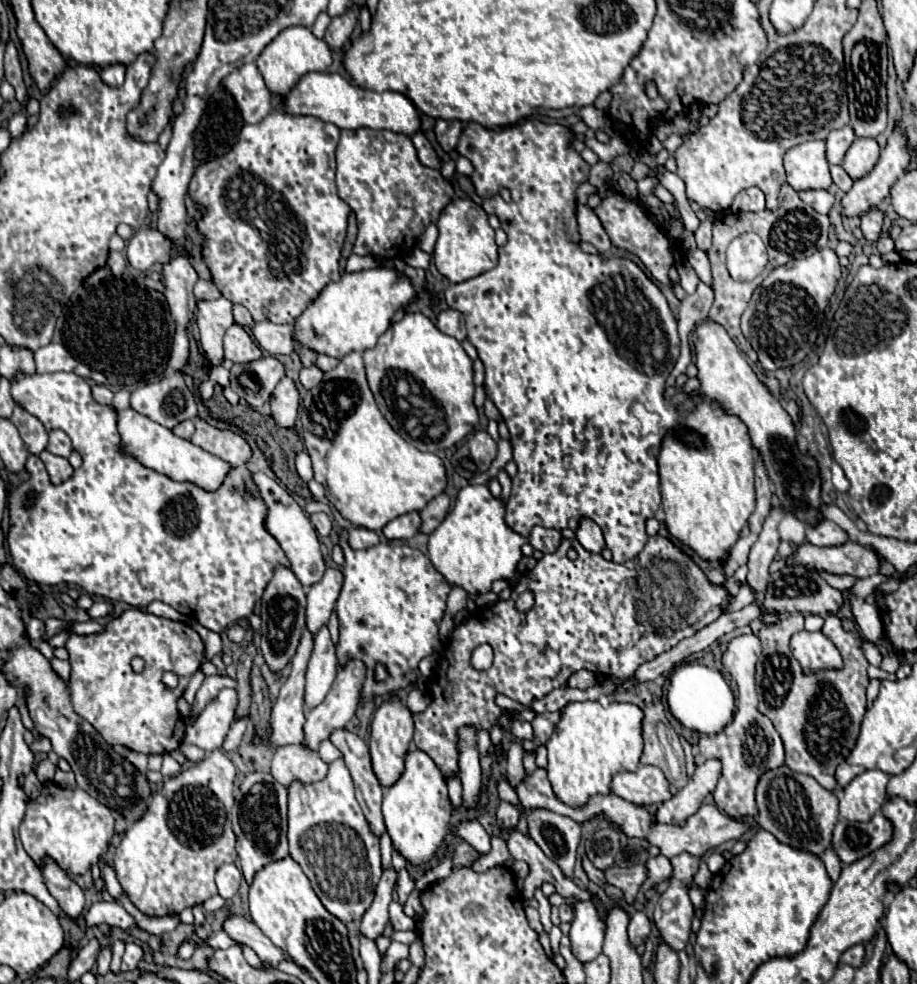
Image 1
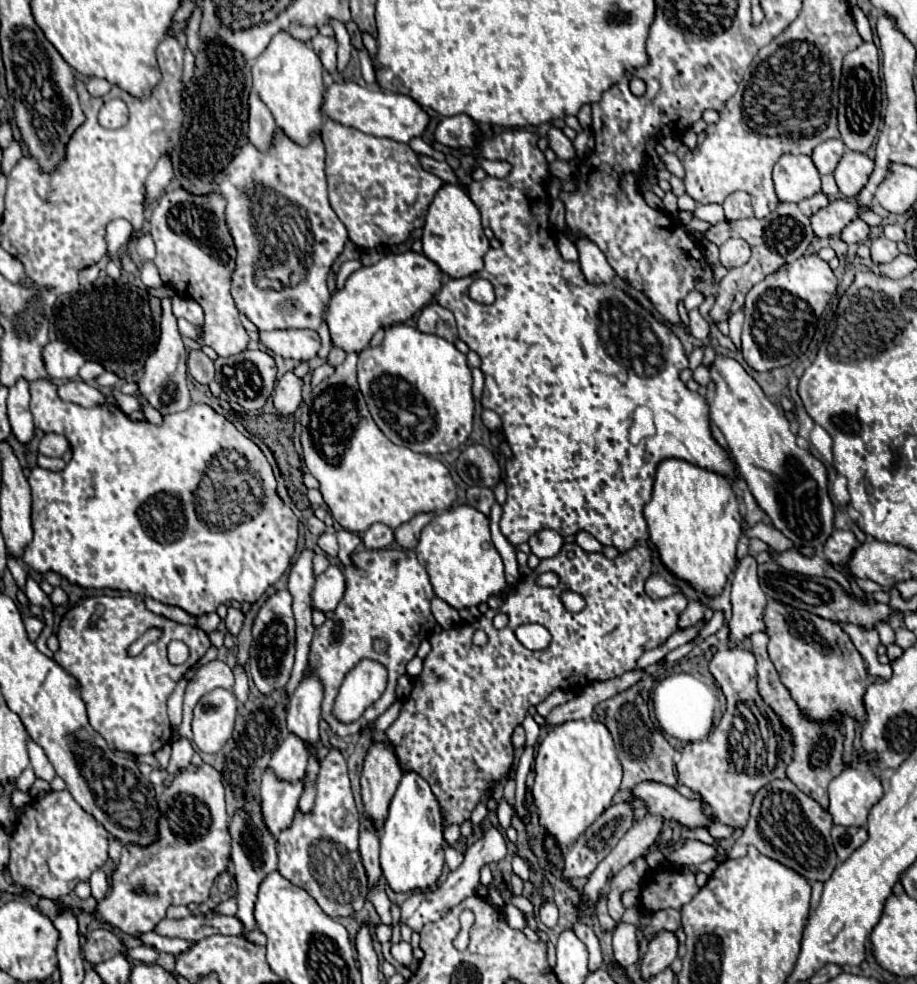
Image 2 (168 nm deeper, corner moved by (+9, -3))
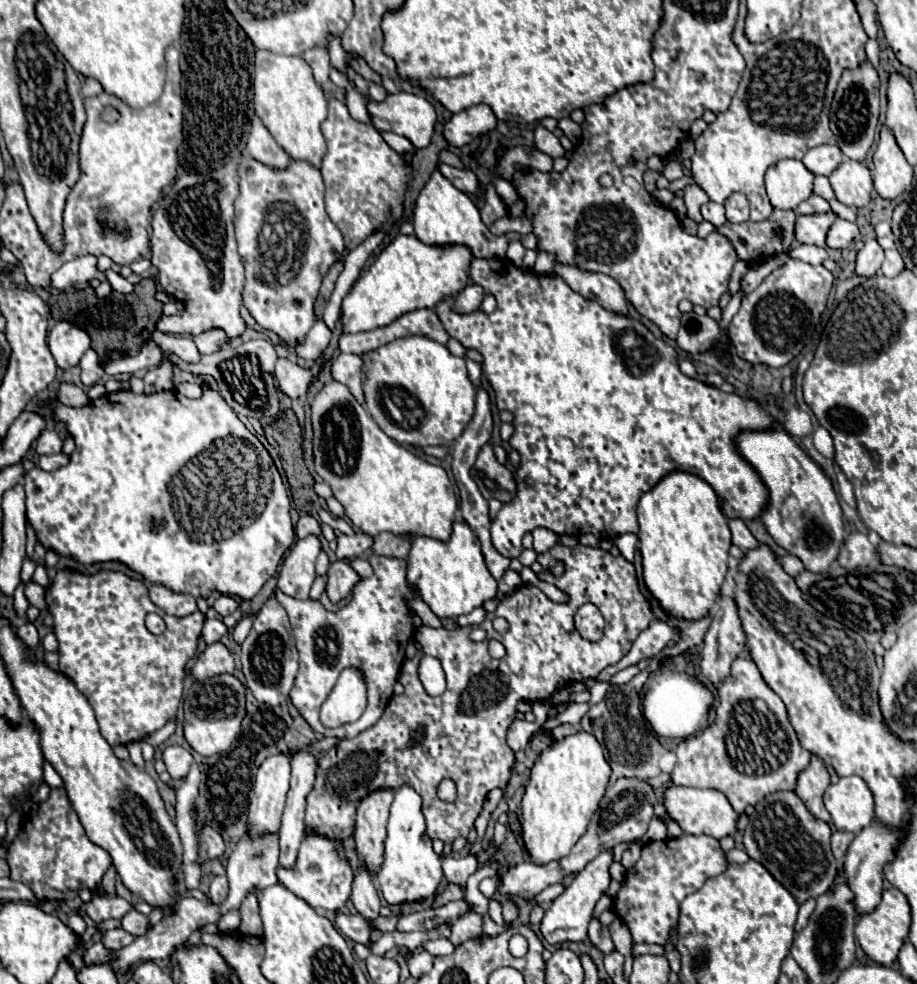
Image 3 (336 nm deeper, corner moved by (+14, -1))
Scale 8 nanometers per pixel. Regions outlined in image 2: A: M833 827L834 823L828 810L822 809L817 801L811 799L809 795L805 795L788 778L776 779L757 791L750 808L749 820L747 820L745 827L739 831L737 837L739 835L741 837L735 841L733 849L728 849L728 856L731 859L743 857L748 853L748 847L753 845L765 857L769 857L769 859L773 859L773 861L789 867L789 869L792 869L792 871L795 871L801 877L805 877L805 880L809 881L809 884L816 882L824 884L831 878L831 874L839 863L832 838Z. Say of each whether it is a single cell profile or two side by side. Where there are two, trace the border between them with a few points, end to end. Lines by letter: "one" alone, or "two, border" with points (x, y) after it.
A: one

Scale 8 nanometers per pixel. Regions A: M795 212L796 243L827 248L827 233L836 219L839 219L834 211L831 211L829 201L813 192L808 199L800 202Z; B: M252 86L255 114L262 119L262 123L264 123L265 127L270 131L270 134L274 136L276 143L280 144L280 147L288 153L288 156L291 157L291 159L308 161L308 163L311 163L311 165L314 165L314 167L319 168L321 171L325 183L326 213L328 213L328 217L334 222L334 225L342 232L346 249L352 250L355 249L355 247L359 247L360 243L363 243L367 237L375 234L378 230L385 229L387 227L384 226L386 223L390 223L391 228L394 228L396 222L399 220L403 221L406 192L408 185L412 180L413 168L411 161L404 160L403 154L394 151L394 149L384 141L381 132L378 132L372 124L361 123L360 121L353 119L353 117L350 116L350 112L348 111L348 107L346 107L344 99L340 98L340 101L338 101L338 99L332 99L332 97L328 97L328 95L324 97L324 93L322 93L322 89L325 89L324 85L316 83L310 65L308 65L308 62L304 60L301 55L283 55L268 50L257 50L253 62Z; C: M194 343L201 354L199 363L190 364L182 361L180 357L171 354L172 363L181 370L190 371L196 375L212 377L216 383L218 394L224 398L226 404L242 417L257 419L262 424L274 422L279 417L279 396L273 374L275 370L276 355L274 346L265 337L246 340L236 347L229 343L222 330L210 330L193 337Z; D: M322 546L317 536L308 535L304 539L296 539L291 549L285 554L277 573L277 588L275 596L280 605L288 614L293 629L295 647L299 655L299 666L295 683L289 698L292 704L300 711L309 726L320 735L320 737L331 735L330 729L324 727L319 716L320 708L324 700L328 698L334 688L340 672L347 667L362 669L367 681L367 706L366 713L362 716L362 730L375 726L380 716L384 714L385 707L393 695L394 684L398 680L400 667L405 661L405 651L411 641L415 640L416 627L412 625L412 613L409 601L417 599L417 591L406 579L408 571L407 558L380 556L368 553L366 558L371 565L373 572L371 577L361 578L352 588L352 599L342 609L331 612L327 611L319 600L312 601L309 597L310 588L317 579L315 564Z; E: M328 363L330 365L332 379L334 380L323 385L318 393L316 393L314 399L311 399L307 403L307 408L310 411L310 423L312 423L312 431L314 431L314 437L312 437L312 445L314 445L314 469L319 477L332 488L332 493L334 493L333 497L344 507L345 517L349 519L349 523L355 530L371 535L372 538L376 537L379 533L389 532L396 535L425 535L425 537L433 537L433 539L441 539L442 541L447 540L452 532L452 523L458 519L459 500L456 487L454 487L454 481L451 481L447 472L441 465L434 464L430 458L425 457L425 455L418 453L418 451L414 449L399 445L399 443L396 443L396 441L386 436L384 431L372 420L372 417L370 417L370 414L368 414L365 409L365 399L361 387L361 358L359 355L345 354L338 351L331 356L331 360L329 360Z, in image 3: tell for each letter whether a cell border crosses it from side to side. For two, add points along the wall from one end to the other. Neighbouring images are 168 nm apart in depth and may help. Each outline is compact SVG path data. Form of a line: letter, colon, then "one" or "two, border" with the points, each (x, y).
A: two, border (830, 211), (813, 213), (797, 214)
B: two, border (328, 97), (326, 100), (326, 116), (320, 124), (326, 149), (319, 168)
C: two, border (228, 343), (215, 351), (201, 354)
D: two, border (277, 588), (290, 597), (301, 599), (309, 597)
E: two, border (334, 380), (341, 382), (364, 406)

